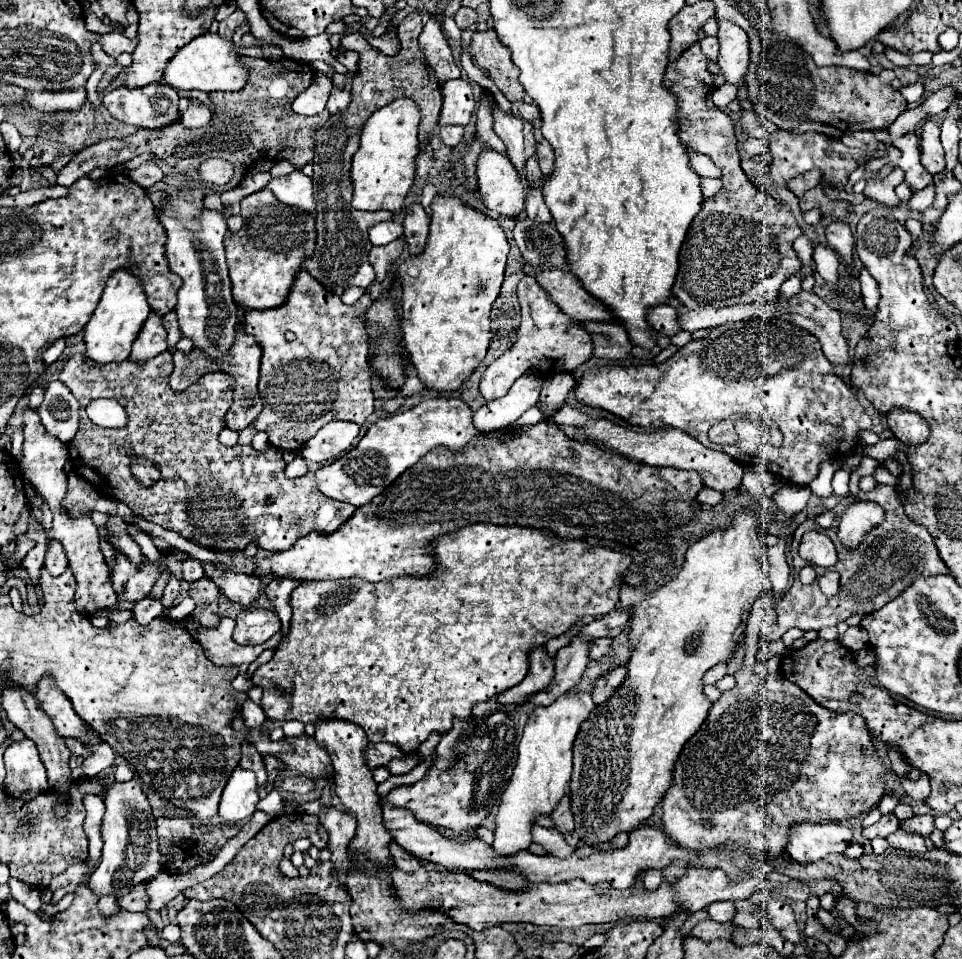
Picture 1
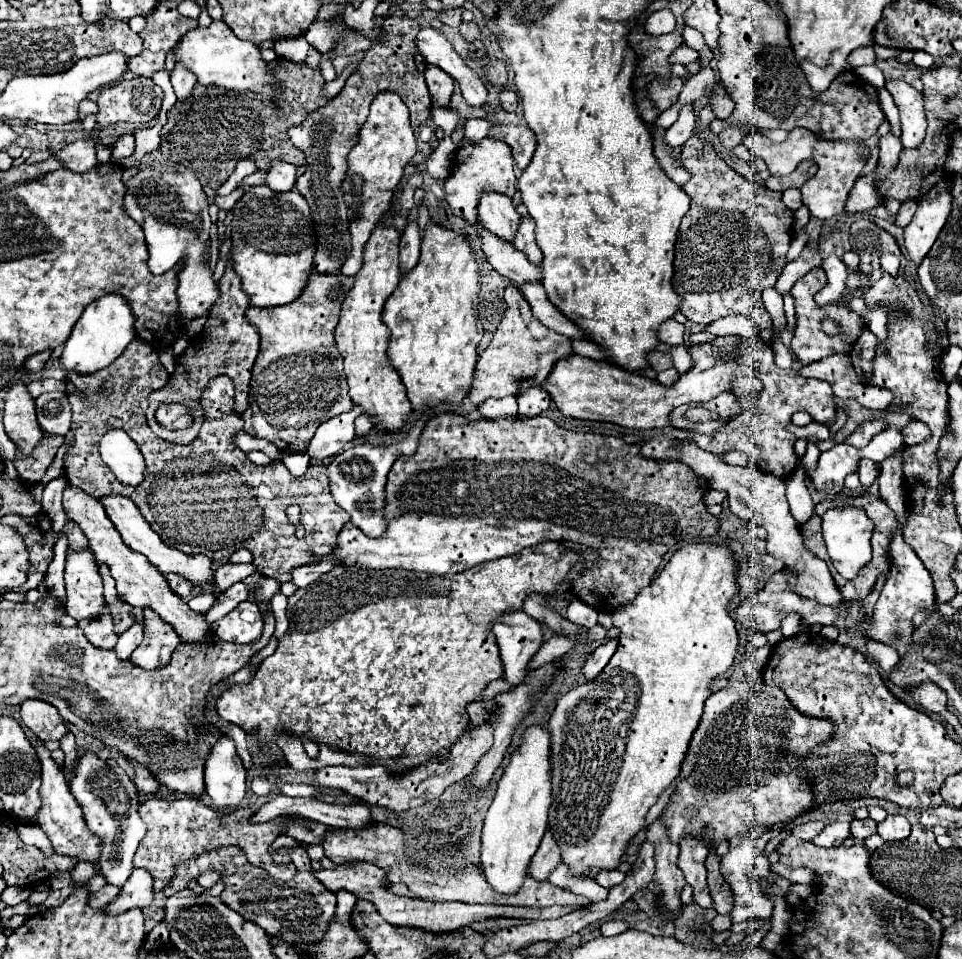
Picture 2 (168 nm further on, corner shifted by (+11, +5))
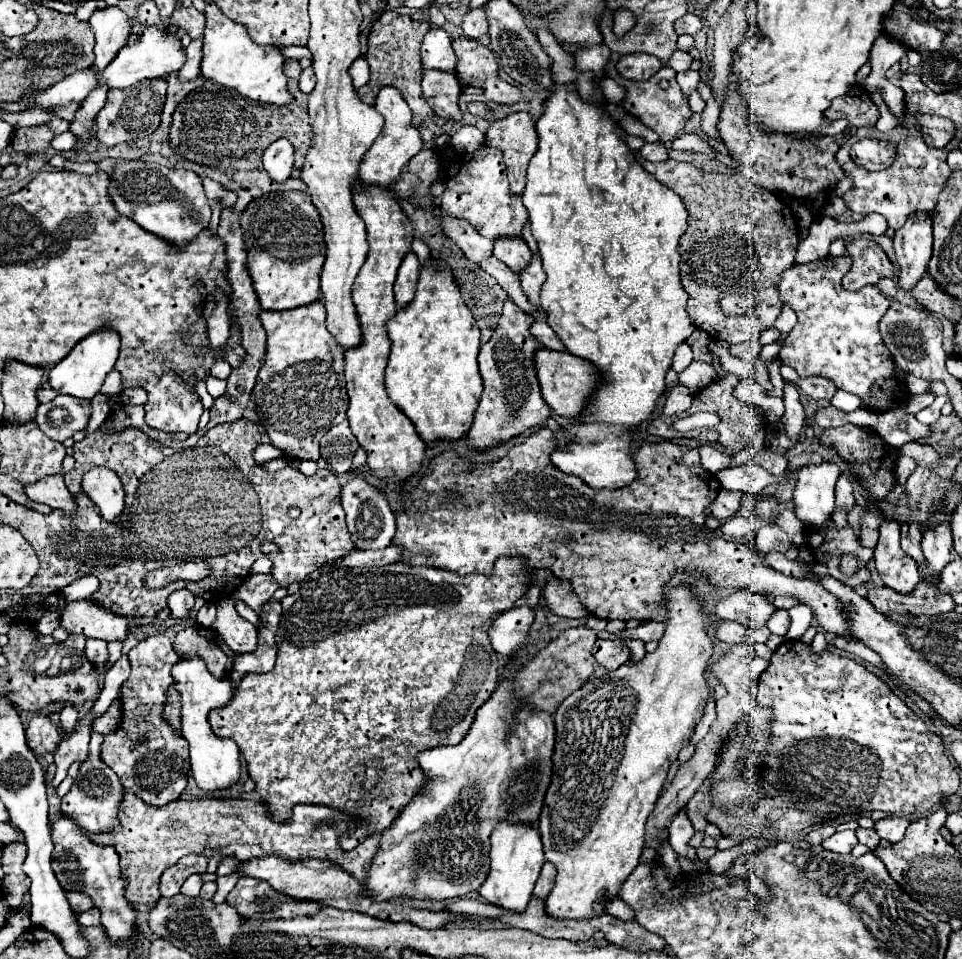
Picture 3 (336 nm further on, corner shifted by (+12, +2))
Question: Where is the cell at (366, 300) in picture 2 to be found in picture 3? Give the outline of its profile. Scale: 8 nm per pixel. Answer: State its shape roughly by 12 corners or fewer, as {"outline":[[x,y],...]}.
{"outline":[[390,192],[354,206],[370,250],[352,286],[348,422],[378,478],[420,468],[424,440],[384,388],[392,284],[414,228]]}

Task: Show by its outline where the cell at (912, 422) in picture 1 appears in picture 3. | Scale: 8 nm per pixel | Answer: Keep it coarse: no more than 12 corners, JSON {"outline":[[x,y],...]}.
{"outline":[[908,442],[902,454],[912,456],[918,466],[936,468],[938,454],[930,444]]}

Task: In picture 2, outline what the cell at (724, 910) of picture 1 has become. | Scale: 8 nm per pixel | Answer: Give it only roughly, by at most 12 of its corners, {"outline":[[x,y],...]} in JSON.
{"outline":[[693,835],[679,843],[679,867],[693,887],[693,901],[713,907],[705,857]]}

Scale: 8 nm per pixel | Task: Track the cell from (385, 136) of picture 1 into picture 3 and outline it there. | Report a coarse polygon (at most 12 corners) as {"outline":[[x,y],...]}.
{"outline":[[384,86],[374,110],[384,126],[362,158],[358,180],[390,190],[424,148],[412,112]]}

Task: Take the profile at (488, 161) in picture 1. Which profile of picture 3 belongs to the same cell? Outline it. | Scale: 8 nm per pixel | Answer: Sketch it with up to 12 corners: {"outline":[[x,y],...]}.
{"outline":[[518,236],[494,240],[494,256],[520,272],[532,252]]}

